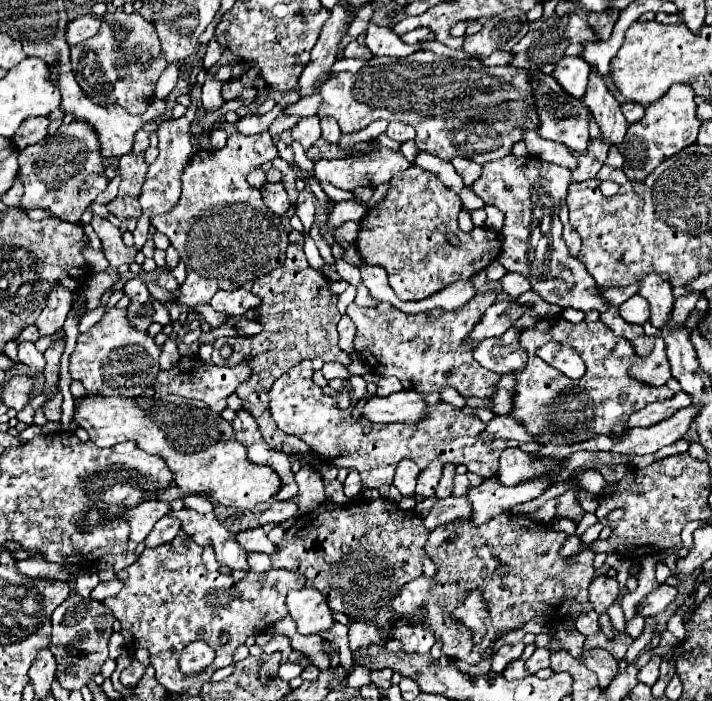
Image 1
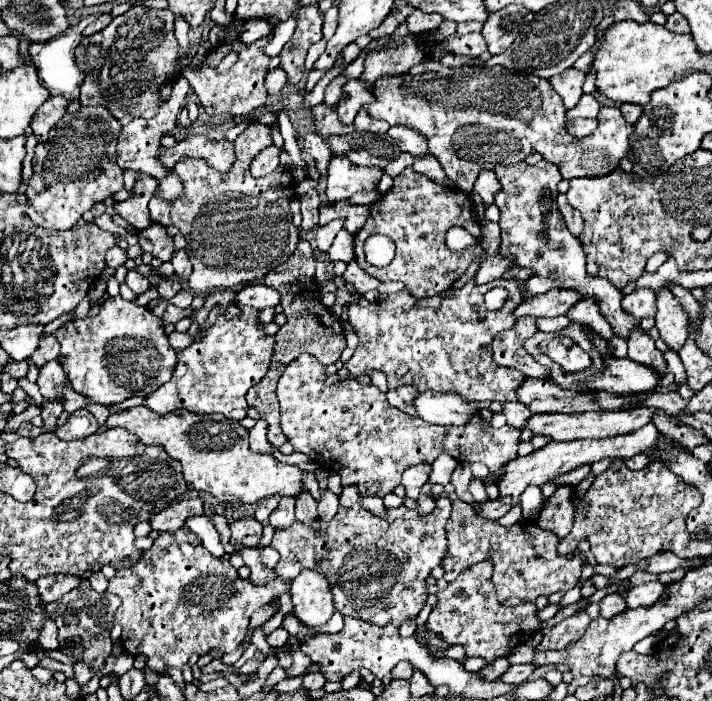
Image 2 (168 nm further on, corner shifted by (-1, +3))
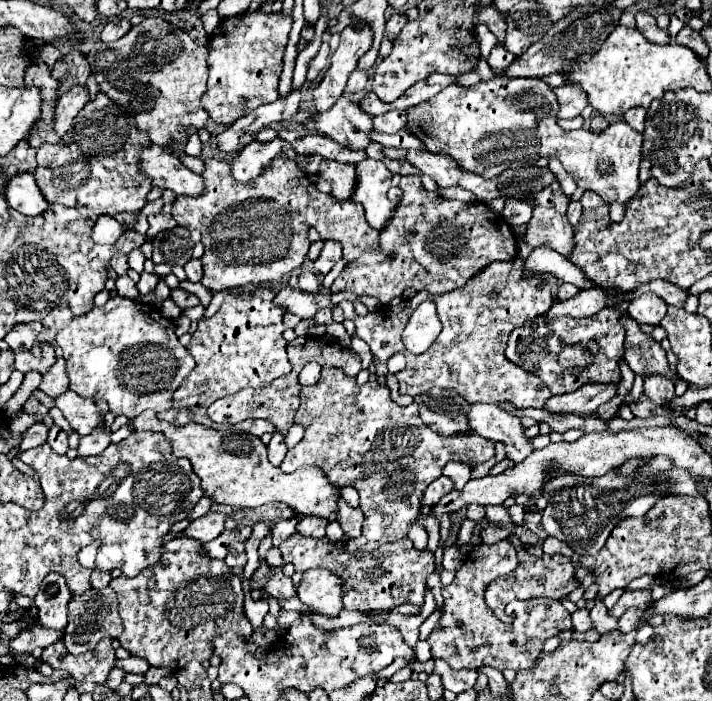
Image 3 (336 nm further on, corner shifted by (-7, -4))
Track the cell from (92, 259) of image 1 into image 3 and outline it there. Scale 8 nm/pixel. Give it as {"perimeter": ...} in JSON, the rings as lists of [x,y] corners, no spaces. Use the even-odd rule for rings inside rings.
{"perimeter":[[[116,253],[114,257],[112,257],[112,261],[110,261],[110,267],[116,271],[116,275],[126,275],[126,271],[128,271],[128,263],[126,263],[126,255],[124,253]]]}

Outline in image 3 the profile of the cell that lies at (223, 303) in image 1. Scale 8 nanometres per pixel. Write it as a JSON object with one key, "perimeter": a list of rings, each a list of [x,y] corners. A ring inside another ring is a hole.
{"perimeter":[[[282,289],[276,293],[276,299],[272,301],[276,303],[278,307],[284,307],[288,313],[294,313],[302,319],[310,319],[314,317],[314,313],[320,309],[320,307],[334,307],[332,301],[330,301],[330,295],[324,295],[324,293],[302,293],[298,289]]]}

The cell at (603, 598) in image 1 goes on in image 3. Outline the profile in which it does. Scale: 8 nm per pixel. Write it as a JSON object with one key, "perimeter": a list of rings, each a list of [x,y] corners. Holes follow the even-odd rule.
{"perimeter":[[[628,609],[622,617],[618,617],[618,629],[620,629],[622,633],[632,631],[632,629],[638,625],[642,613],[644,613],[642,609]]]}

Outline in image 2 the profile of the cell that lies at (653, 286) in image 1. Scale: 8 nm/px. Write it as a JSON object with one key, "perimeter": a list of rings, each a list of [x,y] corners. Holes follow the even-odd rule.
{"perimeter":[[[666,288],[658,292],[656,328],[660,332],[660,338],[674,352],[678,352],[690,336],[690,316],[682,308],[682,304],[672,296],[672,292]]]}

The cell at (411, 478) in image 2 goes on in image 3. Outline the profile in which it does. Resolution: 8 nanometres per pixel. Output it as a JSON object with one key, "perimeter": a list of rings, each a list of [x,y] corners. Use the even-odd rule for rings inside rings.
{"perimeter":[[[442,475],[442,477],[434,479],[432,483],[428,483],[428,487],[424,489],[424,495],[422,495],[422,505],[432,507],[432,505],[436,505],[450,491],[452,491],[452,481]]]}

